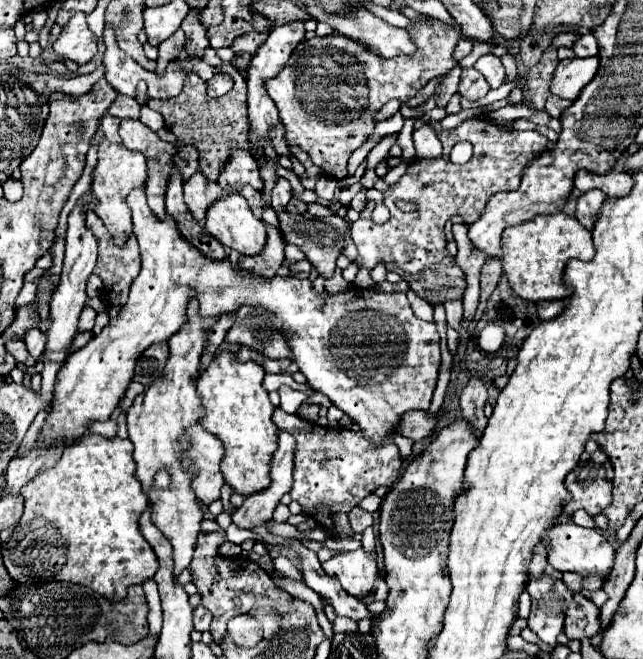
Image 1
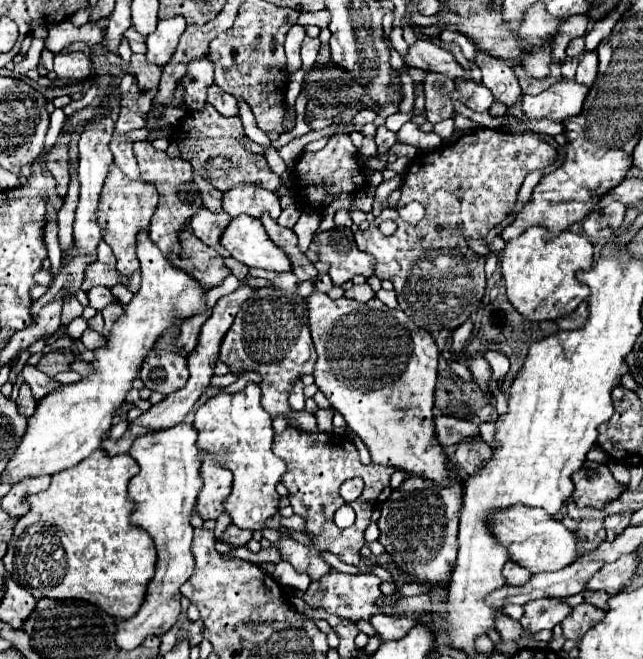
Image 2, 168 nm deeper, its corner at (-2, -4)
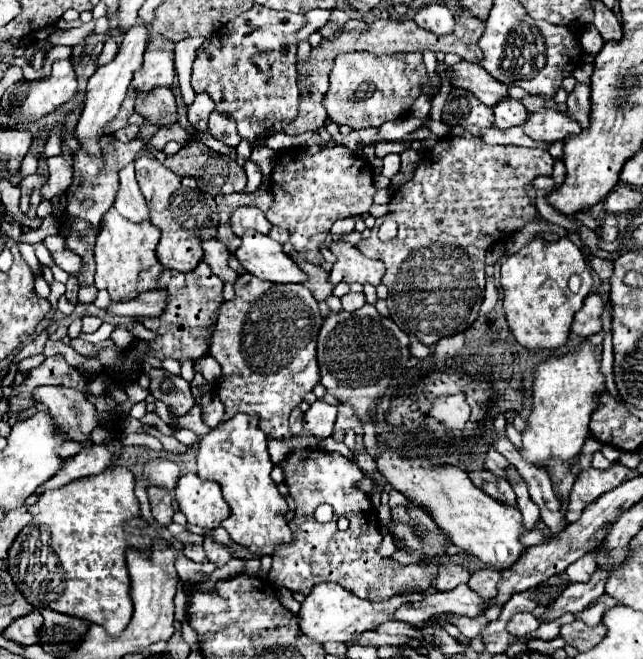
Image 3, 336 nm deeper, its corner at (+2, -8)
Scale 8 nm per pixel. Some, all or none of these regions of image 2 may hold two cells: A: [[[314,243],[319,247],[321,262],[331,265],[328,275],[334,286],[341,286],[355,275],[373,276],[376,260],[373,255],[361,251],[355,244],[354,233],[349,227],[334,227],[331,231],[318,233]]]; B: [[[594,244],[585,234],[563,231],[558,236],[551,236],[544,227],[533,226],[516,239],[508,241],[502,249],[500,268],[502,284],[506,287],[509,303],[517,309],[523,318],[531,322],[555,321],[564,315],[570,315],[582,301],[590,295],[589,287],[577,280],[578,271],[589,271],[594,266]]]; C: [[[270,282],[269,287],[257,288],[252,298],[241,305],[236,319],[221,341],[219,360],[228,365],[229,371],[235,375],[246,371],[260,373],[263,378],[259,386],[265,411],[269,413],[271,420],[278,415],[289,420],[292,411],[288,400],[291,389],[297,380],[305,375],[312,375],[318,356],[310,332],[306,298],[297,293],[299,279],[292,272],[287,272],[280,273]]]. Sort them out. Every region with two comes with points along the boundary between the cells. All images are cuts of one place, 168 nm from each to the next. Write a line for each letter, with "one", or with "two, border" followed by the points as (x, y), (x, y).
A: one
B: one
C: one

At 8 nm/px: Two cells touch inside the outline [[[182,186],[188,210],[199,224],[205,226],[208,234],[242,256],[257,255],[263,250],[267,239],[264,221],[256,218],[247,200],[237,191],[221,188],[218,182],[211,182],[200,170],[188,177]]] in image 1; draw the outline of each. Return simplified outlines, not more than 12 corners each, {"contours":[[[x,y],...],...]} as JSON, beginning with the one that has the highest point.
{"contours":[[[200,170],[182,186],[188,210],[203,226],[211,203],[223,198],[221,188]],[[229,191],[211,203],[205,230],[242,256],[257,255],[264,221]]]}

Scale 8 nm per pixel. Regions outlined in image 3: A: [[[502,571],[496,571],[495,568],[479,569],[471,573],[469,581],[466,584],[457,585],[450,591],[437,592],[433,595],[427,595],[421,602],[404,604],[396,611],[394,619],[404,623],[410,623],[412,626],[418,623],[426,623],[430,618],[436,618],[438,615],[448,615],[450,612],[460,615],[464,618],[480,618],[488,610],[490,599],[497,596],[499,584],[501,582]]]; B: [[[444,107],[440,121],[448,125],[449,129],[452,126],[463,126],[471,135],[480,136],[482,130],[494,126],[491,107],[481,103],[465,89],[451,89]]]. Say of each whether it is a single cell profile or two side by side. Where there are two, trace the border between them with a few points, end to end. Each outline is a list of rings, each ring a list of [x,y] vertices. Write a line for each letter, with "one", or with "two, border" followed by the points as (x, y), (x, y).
A: two, border (466, 584), (478, 592), (489, 600)
B: one

